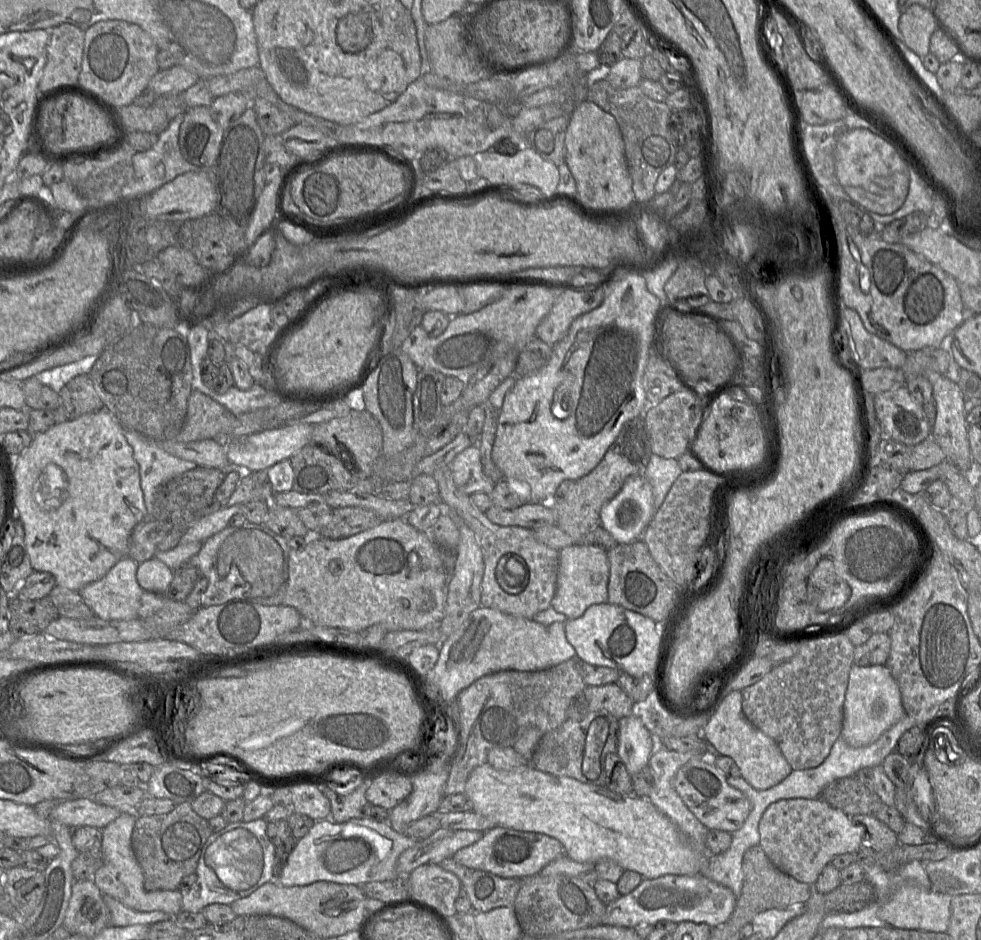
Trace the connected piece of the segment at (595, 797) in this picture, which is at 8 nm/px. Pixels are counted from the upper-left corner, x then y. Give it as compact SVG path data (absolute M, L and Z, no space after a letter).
M529 762L510 771L494 769L488 763L482 764L469 775L464 793L477 814L495 822L497 826L553 837L562 844L564 854L576 862L596 864L601 859L610 859L625 871L635 871L644 879L655 879L664 875L699 874L702 863L710 856L708 851L693 849L675 824L648 797L628 797L612 792L605 786L551 775L536 770Z

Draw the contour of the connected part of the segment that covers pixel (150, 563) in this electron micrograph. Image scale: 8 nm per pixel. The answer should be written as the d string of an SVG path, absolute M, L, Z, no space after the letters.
M151 558L139 564L136 572L137 582L144 591L164 594L169 588L174 576L164 562Z

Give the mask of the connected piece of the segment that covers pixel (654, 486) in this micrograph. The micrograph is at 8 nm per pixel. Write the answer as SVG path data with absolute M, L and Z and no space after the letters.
M652 454L645 470L645 478L651 485L654 514L662 505L674 481L682 474L677 459L666 459Z

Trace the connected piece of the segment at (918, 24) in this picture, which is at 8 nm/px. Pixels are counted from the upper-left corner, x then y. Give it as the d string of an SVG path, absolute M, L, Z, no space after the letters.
M913 4L901 13L899 31L902 41L920 57L930 53L930 38L935 30L935 24L928 8Z

